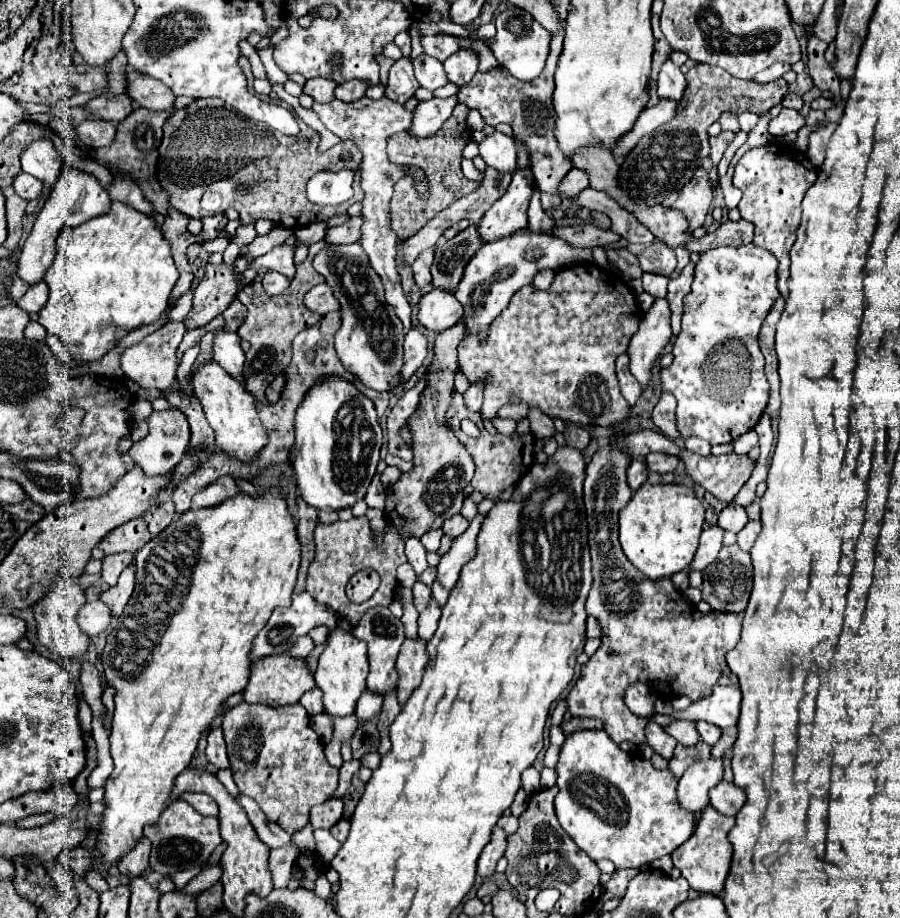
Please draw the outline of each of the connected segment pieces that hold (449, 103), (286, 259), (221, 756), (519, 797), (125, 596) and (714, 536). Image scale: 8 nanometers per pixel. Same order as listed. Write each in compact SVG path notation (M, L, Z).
M456 96L446 100L430 98L424 102L418 102L418 106L414 108L414 118L408 128L408 134L414 136L416 140L436 134L442 128L442 124L450 118L454 106L456 106Z
M278 244L276 248L272 248L270 252L266 252L264 256L258 256L252 260L252 264L246 268L246 272L242 274L242 284L244 286L250 284L254 280L254 276L258 274L258 270L276 270L288 278L294 278L294 246L286 246L286 244Z
M220 728L210 730L208 734L208 746L206 746L206 758L218 768L228 768L228 754L226 754L226 742Z
M520 788L514 798L512 805L510 806L510 810L513 816L519 817L520 814L527 808L527 797L528 796L526 795L525 791Z
M134 564L126 566L126 570L124 570L124 572L120 574L120 578L118 578L118 584L112 586L112 588L108 588L108 590L102 592L102 596L100 596L100 598L112 608L114 618L122 614L126 602L128 602L130 596L132 596L132 590L134 590Z
M708 526L702 530L700 546L690 564L690 570L702 572L710 562L714 562L714 558L718 558L718 552L722 548L722 534L724 534L724 530L720 526Z

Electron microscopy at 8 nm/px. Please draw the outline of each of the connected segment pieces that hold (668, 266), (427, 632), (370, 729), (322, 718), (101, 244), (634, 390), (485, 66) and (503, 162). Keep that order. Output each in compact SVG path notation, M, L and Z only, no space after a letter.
M662 242L652 244L648 250L644 250L640 256L640 266L644 272L652 272L652 274L662 274L662 276L670 276L676 268L676 256L674 250L668 248Z
M434 598L430 600L430 606L420 614L420 618L418 618L418 636L424 640L424 642L428 642L430 638L432 638L432 634L434 634L434 630L436 630L436 626L438 626L438 620L440 620L440 608L438 608L438 604L434 602Z
M376 720L358 724L356 732L350 738L350 746L352 746L352 756L358 760L368 752L376 752L380 746L380 734L376 728Z
M318 714L312 718L312 730L320 736L322 742L330 742L332 738L332 722L326 714Z
M112 202L108 214L92 218L76 228L64 228L58 236L58 254L44 278L48 284L48 302L40 310L38 322L46 328L46 334L62 340L78 366L88 366L108 354L124 334L156 322L168 308L168 298L176 280L178 270L160 226L150 216L126 204Z
M628 354L618 356L618 360L616 360L616 372L618 372L622 396L626 398L626 402L628 402L630 406L634 406L636 400L640 398L640 394L642 394L642 388L638 386L638 380L636 380L636 378L630 374L630 370L628 370Z
M455 36L455 38L458 39L459 44L461 44L462 47L470 47L474 48L474 50L478 51L480 54L480 60L479 60L479 67L478 70L481 72L487 72L491 69L496 68L499 64L496 60L493 53L490 51L489 48L486 47L486 45L481 41L471 41L466 38L461 38Z
M494 132L480 142L480 156L488 166L496 168L498 172L512 174L518 168L516 142L502 132Z

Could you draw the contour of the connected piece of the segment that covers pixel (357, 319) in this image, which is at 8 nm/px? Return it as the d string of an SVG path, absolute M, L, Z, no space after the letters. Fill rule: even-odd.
M360 242L354 244L340 244L332 246L328 250L322 250L314 258L314 268L318 274L324 276L324 280L334 288L336 298L340 300L340 310L342 310L342 326L334 336L338 358L346 366L346 370L354 372L366 386L378 390L378 392L390 392L402 382L402 366L404 366L404 328L400 318L394 314L394 308L386 302L384 290L382 290L382 280L370 266L366 252L362 250Z

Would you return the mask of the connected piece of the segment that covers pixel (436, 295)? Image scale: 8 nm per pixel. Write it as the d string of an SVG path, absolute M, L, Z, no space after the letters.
M432 288L428 294L420 298L418 306L418 320L424 328L442 332L450 326L454 326L462 318L462 304L456 300L454 292Z

